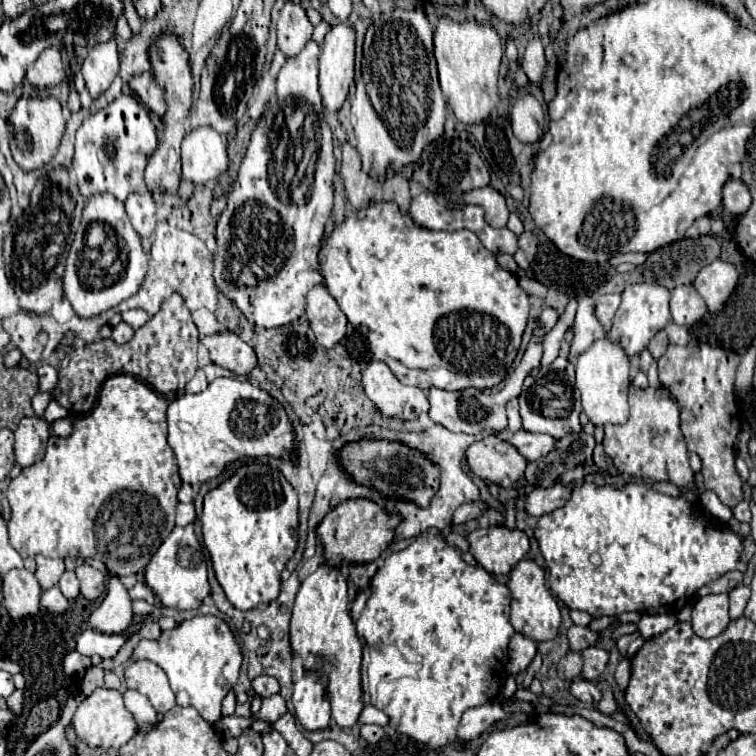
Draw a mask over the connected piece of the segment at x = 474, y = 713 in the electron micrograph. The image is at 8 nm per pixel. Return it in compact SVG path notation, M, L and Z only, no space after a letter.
M494 701L474 707L474 709L468 709L462 715L462 721L458 727L458 737L460 739L476 739L480 733L484 733L488 727L502 721L504 717L506 717L506 713Z

